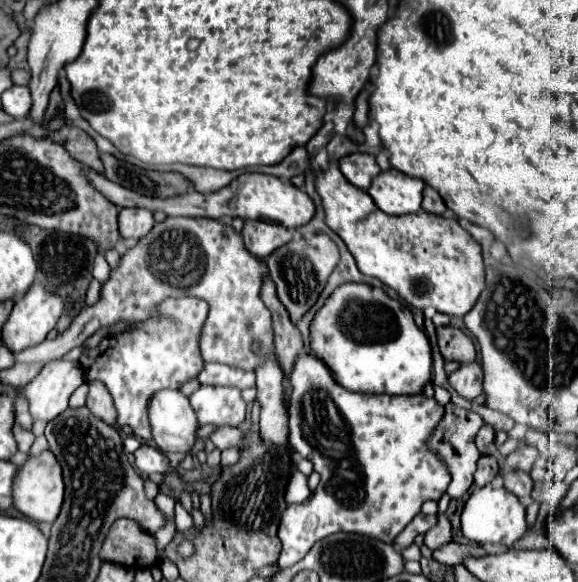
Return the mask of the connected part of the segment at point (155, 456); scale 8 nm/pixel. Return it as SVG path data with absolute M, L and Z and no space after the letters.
M140 445L134 453L136 457L136 467L142 471L142 473L172 473L172 467L170 467L170 461L168 457L156 449L156 447L150 447L150 445Z

